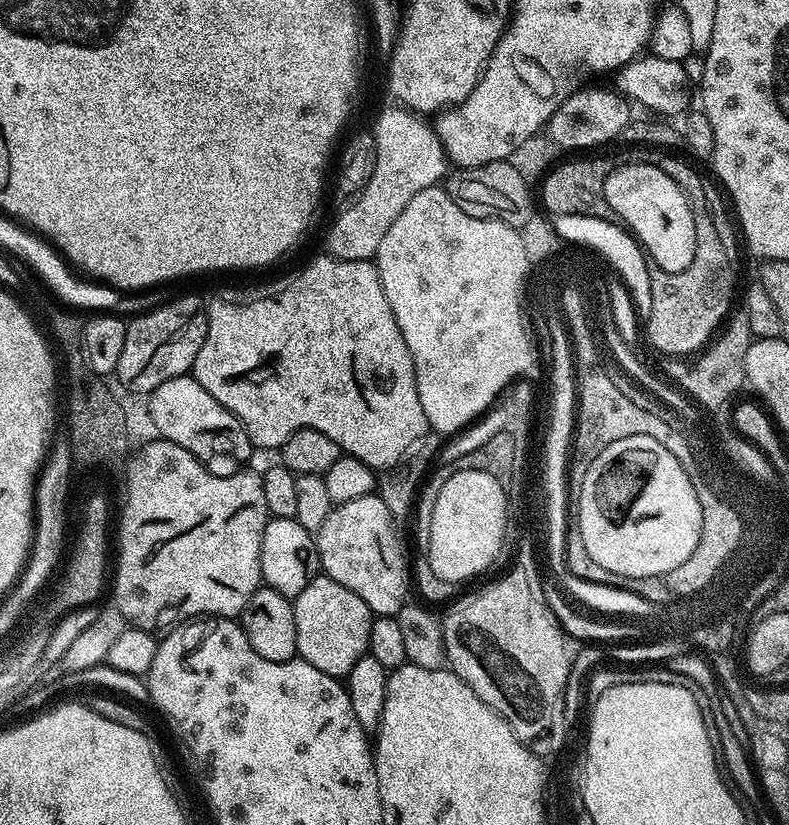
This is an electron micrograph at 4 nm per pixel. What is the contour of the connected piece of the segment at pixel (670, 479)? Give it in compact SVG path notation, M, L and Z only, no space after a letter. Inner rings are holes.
M622 438L606 446L606 450L598 454L586 472L578 507L578 523L582 542L586 542L586 551L594 562L598 562L598 566L604 566L615 574L630 575L631 578L648 575L664 577L674 570L674 566L682 566L682 562L694 554L694 546L698 546L702 530L702 506L694 486L674 454L670 454L662 442L654 442L654 438Z

